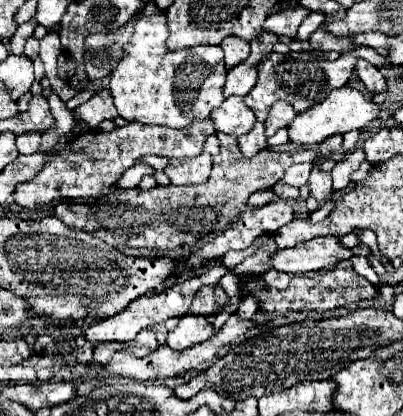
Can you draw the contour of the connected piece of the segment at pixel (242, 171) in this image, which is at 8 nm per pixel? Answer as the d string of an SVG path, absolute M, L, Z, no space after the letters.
M219 132L217 138L221 142L221 152L217 156L213 156L213 172L211 172L207 184L203 184L203 186L187 186L187 188L185 186L155 186L153 190L139 190L139 188L115 190L93 204L65 204L63 202L63 204L55 206L55 216L59 220L63 220L69 228L85 230L85 232L105 240L113 248L131 246L131 248L153 248L159 252L167 252L167 250L175 250L177 246L193 246L201 236L225 230L231 222L235 222L239 218L239 214L243 214L243 208L253 192L275 186L283 178L283 172L289 166L299 164L299 162L313 162L317 158L317 154L313 150L299 150L299 152L261 150L255 158L245 158L239 152L237 140L233 136Z

